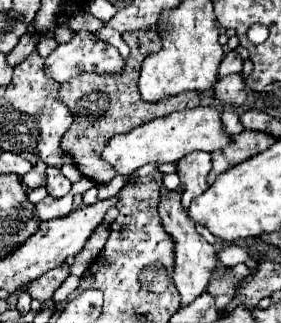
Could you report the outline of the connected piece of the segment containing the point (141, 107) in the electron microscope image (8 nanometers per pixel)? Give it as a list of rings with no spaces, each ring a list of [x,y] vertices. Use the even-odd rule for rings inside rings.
[[[136,30],[136,32],[124,32],[122,38],[130,46],[130,60],[126,62],[122,74],[116,76],[98,76],[98,74],[82,74],[62,84],[58,98],[68,106],[68,110],[74,116],[72,126],[62,138],[62,150],[72,154],[76,168],[90,180],[98,184],[106,184],[114,178],[114,170],[108,162],[102,162],[102,150],[106,148],[106,142],[114,134],[130,132],[134,126],[144,124],[146,120],[154,120],[158,116],[164,116],[164,106],[156,106],[150,102],[142,102],[142,96],[138,98],[138,74],[140,66],[148,52],[158,50],[160,42],[158,36],[152,30]]]

